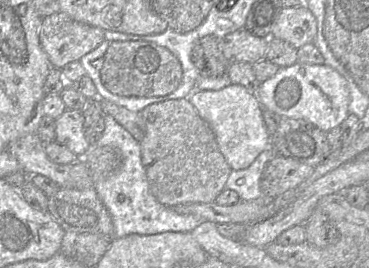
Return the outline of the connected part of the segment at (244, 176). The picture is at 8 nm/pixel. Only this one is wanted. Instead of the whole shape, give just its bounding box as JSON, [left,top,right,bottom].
[225,146,275,201]

